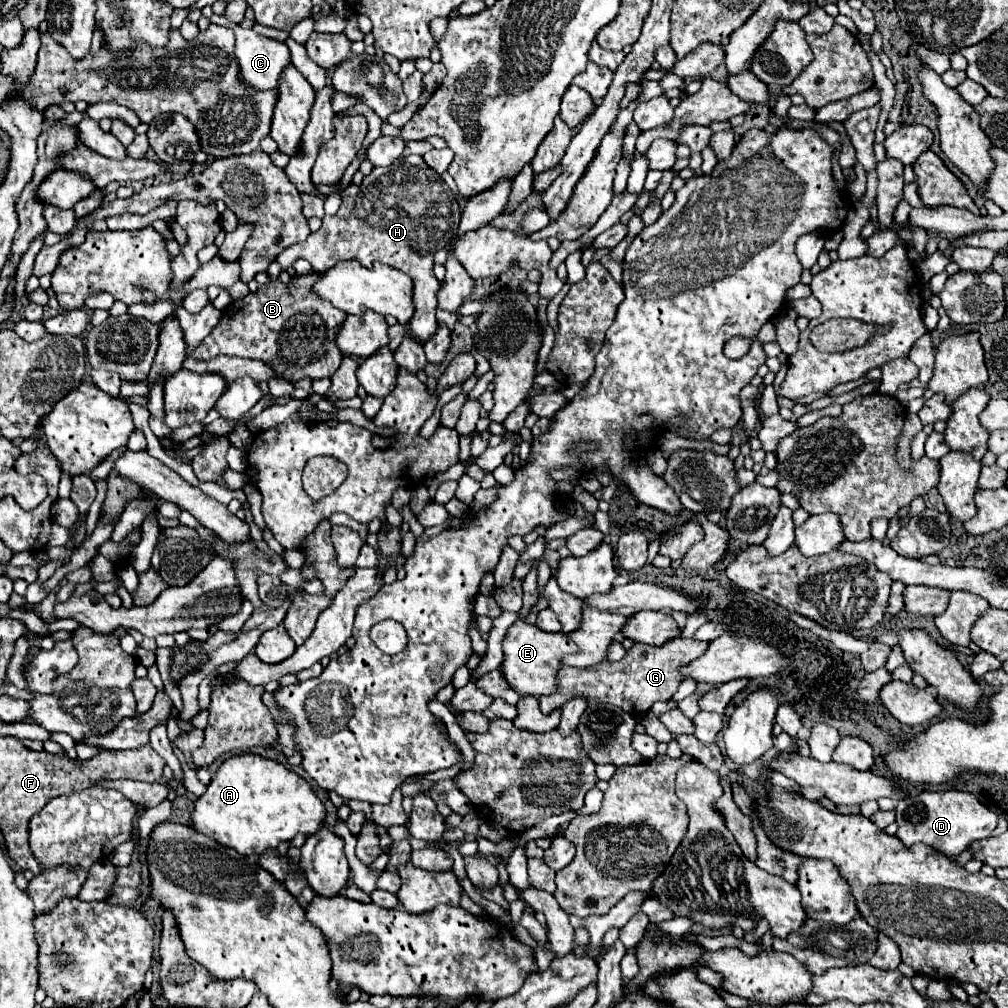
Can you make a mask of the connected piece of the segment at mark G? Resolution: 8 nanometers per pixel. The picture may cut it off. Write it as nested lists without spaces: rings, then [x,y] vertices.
[[[673,638],[673,642],[665,642],[665,646],[659,648],[647,644],[633,644],[625,652],[623,660],[601,662],[601,666],[589,666],[589,670],[563,666],[557,672],[557,690],[549,696],[541,696],[539,706],[545,714],[549,714],[551,710],[563,706],[567,700],[575,696],[591,696],[591,702],[615,704],[625,712],[633,714],[635,718],[639,718],[653,706],[653,702],[669,700],[675,694],[679,682],[683,680],[677,674],[677,668],[697,660],[707,650],[707,646],[709,646],[707,642],[699,642],[693,638],[691,640]]]

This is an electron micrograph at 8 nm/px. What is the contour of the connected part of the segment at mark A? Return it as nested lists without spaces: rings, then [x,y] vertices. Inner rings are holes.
[[[239,754],[219,766],[205,794],[195,800],[189,824],[223,846],[249,856],[277,848],[281,842],[295,838],[295,834],[313,834],[323,818],[321,800],[301,776],[259,754]]]

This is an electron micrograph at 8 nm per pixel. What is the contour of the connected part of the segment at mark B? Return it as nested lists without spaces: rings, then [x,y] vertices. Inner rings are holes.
[[[313,272],[297,278],[295,286],[281,282],[259,286],[257,292],[233,302],[201,346],[193,350],[187,348],[187,356],[209,360],[217,354],[227,354],[263,360],[279,378],[287,382],[297,382],[303,378],[331,378],[343,358],[341,350],[335,346],[335,332],[345,320],[345,312],[311,294],[311,286],[317,278],[319,274]]]

